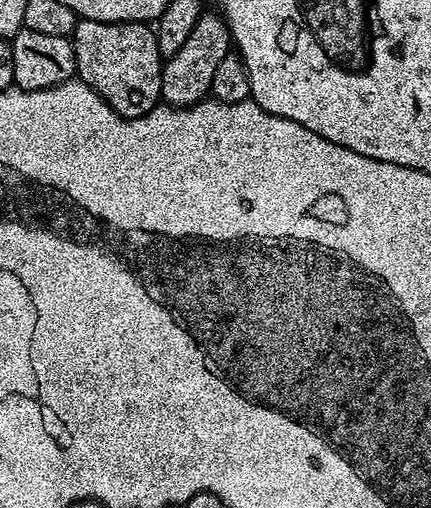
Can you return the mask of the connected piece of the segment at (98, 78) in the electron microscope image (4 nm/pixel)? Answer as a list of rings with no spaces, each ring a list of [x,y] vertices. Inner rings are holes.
[[[80,19],[76,22],[76,29],[70,40],[74,47],[76,77],[85,81],[117,115],[120,117],[141,117],[149,113],[156,105],[161,104],[162,75],[160,74],[160,66],[162,58],[156,42],[156,30],[151,24],[138,21],[106,23],[105,21]]]

